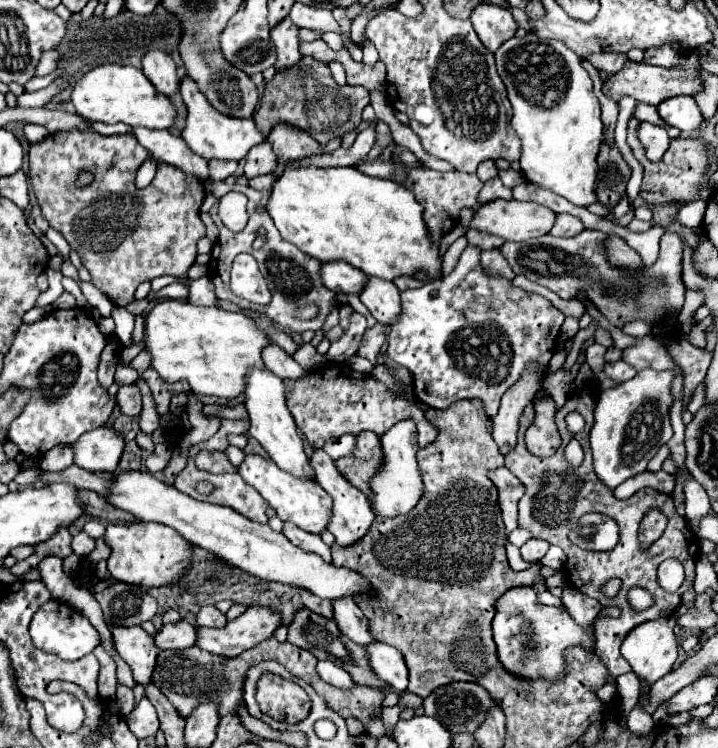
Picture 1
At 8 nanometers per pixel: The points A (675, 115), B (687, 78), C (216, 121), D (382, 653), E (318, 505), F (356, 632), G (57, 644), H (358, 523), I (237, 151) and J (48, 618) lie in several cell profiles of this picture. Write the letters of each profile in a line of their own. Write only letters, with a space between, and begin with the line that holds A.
A
B
C I
D
E
F
G J
H

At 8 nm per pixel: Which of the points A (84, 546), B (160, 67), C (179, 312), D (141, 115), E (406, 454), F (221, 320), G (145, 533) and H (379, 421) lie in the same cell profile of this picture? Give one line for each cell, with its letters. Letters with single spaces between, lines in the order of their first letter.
A
B
C F
D
E
G
H

